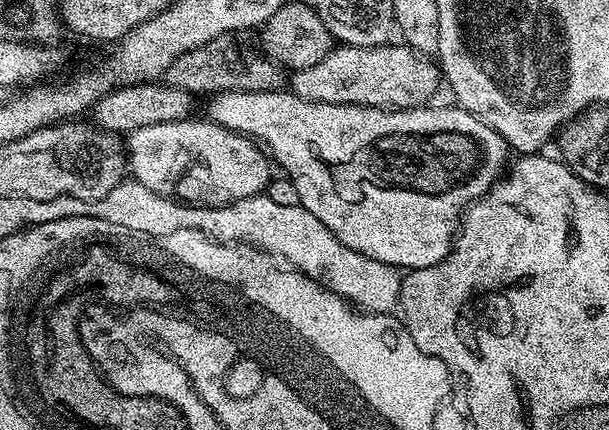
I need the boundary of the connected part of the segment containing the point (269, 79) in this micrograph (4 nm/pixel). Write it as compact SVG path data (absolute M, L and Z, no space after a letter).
M218 42L207 43L177 57L165 72L168 87L180 87L192 96L214 96L225 91L274 91L280 86L280 68L262 54L242 55L235 47L219 47Z

